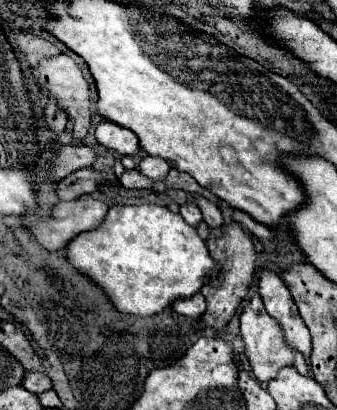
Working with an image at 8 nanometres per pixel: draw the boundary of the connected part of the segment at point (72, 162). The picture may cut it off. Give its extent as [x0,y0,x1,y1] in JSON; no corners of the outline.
[53,144,95,180]

